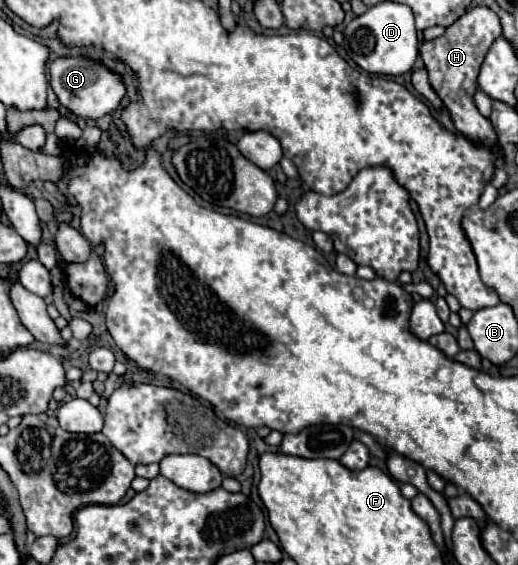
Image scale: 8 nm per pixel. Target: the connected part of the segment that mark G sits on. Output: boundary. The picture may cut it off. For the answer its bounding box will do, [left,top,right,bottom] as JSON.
[50,57,126,119]

